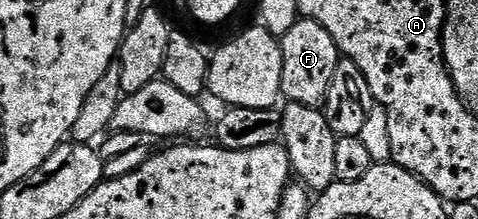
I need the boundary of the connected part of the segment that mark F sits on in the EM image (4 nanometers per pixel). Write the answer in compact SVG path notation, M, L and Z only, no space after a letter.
M305 17L289 29L280 39L282 44L282 93L289 102L304 107L321 108L330 93L332 79L340 62L340 52L336 41L316 21Z

